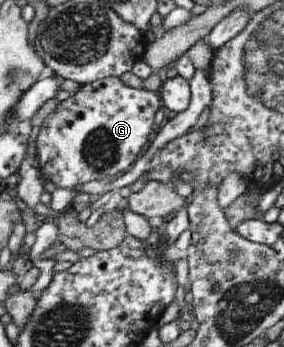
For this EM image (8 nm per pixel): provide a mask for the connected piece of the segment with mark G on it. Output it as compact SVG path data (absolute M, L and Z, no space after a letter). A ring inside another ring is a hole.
M107 77L91 84L86 84L79 91L71 94L65 101L49 114L42 123L42 128L35 139L35 151L38 158L40 179L53 181L56 188L82 189L90 181L113 181L129 172L135 161L143 153L149 143L149 135L154 132L155 115L161 109L160 95L147 89L133 89L127 86L119 77Z

